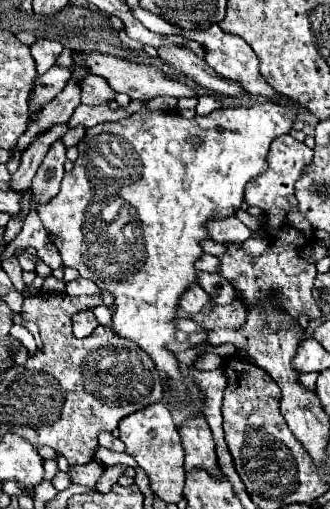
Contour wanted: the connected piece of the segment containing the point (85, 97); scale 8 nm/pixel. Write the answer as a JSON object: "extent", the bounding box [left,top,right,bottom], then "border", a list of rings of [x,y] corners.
{"extent":[79,74,115,104],"border":[[[85,74],[79,80],[79,88],[81,88],[81,104],[107,104],[107,100],[115,98],[115,92],[109,88],[109,84],[105,80],[101,80],[101,76],[93,76],[93,74]]]}

